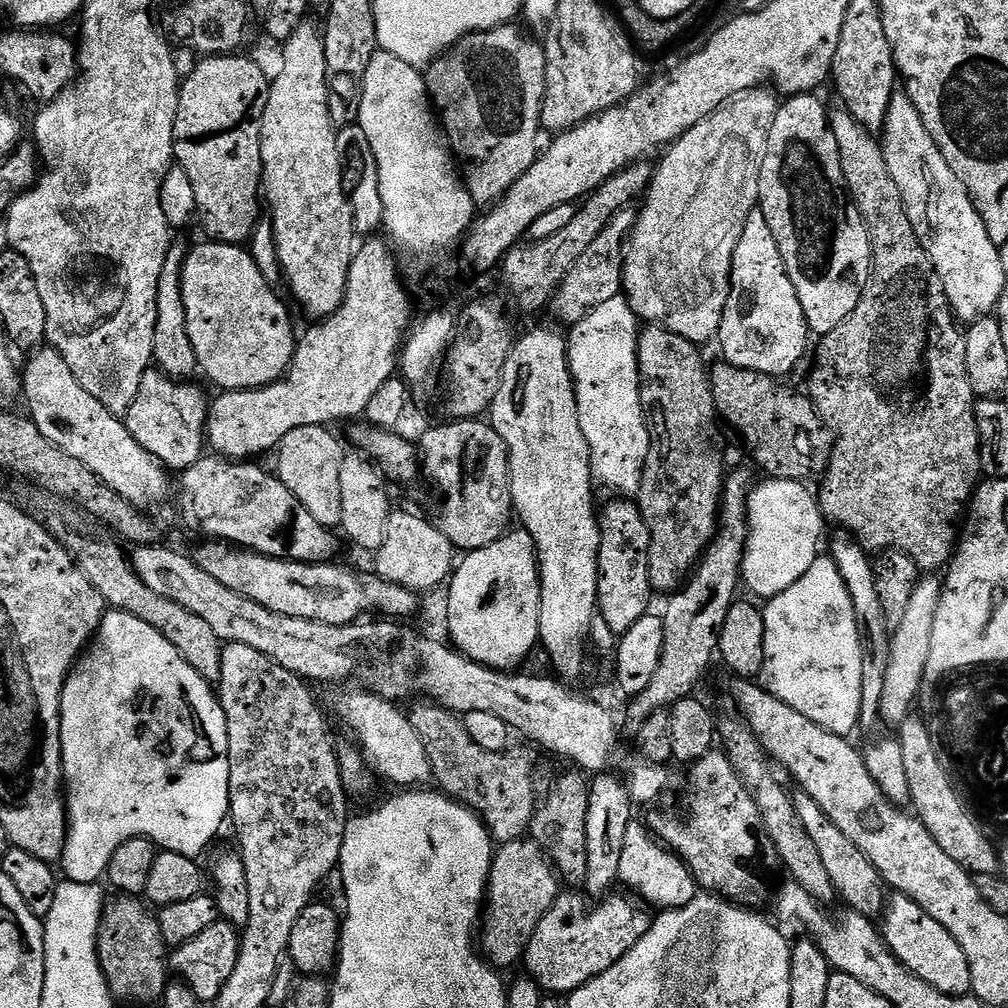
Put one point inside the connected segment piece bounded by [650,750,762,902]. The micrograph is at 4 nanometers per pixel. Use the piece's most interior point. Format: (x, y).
(716, 839)

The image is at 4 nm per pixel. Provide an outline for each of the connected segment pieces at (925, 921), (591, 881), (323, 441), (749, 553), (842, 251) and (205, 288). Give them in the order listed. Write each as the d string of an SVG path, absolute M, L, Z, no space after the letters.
M893 895L882 913L883 920L882 935L888 949L915 976L922 978L922 982L930 982L930 986L942 990L942 994L967 996L971 993L970 962L966 962L966 954L962 954L962 946L958 946L952 935L938 922L934 922L934 918L930 918L922 906L905 896Z
M600 774L595 777L588 785L588 809L586 810L586 878L582 885L583 891L587 893L593 901L599 902L613 891L612 887L617 887L620 875L618 866L622 863L622 845L626 839L626 826L634 822L632 808L634 801L628 793L627 783L616 776Z
M323 424L290 430L290 434L282 438L275 453L277 456L274 472L286 489L302 502L302 506L310 512L315 521L326 528L336 530L342 522L342 462L346 455L346 444L332 431L331 427Z
M764 478L748 493L748 544L744 547L744 566L742 584L756 596L771 598L782 594L782 590L790 590L806 570L818 558L816 543L826 529L826 521L820 513L820 501L808 489L807 483L799 480L773 480Z
M801 94L785 99L777 107L774 126L770 126L770 138L766 142L766 154L762 158L758 210L766 214L774 242L778 242L786 274L790 274L798 302L802 302L808 331L821 337L830 334L834 326L846 322L854 306L858 306L872 276L872 247L860 211L848 195L842 174L842 158L838 154L838 138L834 138L832 133L829 109L824 109L818 97L816 94Z
M203 242L196 249L189 251L184 258L184 269L182 270L182 302L186 302L186 330L190 330L190 342L194 346L196 362L201 373L205 372L220 390L230 392L243 392L254 388L264 388L267 384L274 384L278 380L285 379L289 366L296 353L298 343L298 332L292 329L292 316L288 313L286 305L280 301L280 296L275 292L273 285L258 270L251 251L239 244L218 244L215 242Z

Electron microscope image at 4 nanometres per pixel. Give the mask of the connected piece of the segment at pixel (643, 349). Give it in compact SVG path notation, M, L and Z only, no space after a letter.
M648 324L639 329L637 360L640 363L641 402L651 427L652 445L646 455L640 488L634 500L640 505L640 513L650 530L648 569L650 580L660 584L660 594L677 591L689 577L684 573L684 568L695 569L700 563L704 549L716 537L720 499L724 493L726 467L724 456L716 445L718 413L712 393L710 368L707 363L704 365L700 352L697 345L659 324Z

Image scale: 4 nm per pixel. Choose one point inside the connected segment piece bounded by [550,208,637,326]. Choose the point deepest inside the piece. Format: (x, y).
(598, 276)

